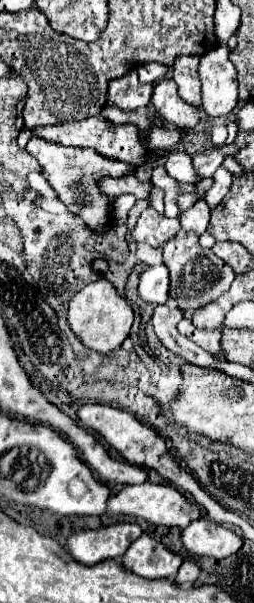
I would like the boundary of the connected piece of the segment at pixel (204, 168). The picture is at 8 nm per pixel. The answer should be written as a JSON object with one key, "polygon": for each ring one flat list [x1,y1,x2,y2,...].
{"polygon":[[223,145,219,151,211,153,211,155,201,155,201,153,195,153,191,159,193,159,193,167,197,171,197,177,199,179,205,179,205,177,213,177,213,173,217,171,217,167,221,165,223,157,225,155,233,155,235,153,235,145]]}

